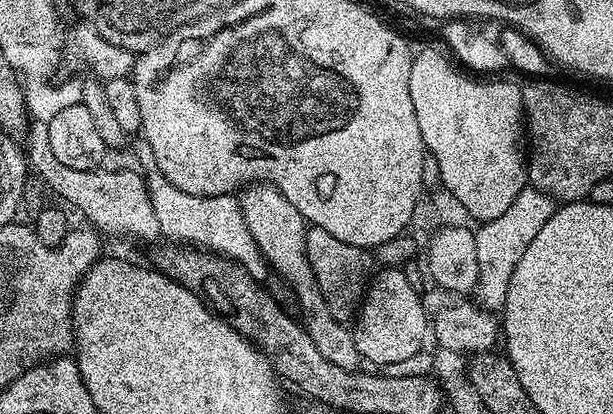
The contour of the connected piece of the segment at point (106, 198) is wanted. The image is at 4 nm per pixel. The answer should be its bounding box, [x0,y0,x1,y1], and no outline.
[24,118,161,242]

